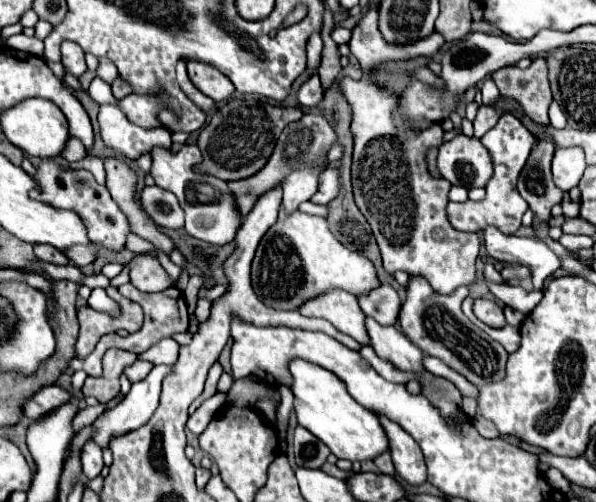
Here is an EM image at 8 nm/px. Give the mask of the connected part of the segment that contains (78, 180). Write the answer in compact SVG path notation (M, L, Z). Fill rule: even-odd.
M43 159L41 165L37 167L37 173L33 175L37 181L37 189L33 189L29 195L49 207L55 209L71 209L75 211L83 225L87 227L87 237L91 243L97 243L109 251L123 251L125 239L131 233L131 225L127 215L119 209L119 205L113 201L105 185L99 185L93 181L93 175L89 171L71 171L63 169L59 163L53 159Z

